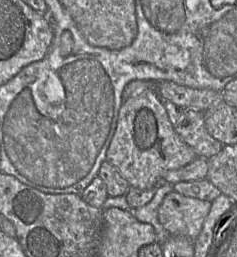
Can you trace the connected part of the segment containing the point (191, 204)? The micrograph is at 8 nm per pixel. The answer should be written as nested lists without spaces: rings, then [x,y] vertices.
[[[175,190],[168,193],[158,208],[158,220],[170,235],[197,238],[210,211],[211,202],[184,196]]]

